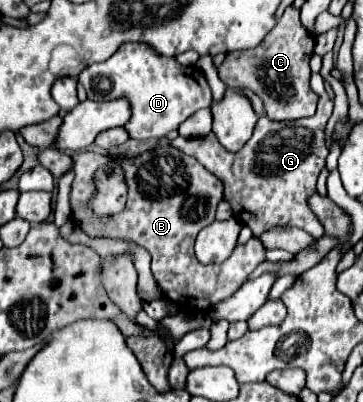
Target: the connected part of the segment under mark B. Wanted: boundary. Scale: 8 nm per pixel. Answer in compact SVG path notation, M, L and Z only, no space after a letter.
M159 144L153 150L143 152L137 158L121 158L121 162L115 162L125 176L125 184L127 184L127 206L123 212L113 214L113 216L93 216L95 212L89 206L91 196L97 194L97 186L95 186L95 172L103 166L107 166L107 156L101 154L93 154L93 152L83 152L81 156L75 156L75 180L71 186L71 210L73 210L73 222L91 238L117 238L117 240L129 240L135 242L139 246L143 246L149 254L151 254L151 272L153 278L157 282L157 286L161 288L161 292L173 302L177 304L177 308L181 310L191 310L191 312L207 312L213 306L217 306L219 302L227 300L229 296L233 296L241 284L247 282L249 274L265 262L265 246L263 242L259 242L256 237L251 238L247 244L237 245L229 258L223 264L201 264L195 258L193 252L193 242L195 236L199 234L201 228L205 228L207 224L211 224L215 220L215 210L217 204L223 200L223 182L219 178L215 178L211 172L207 172L195 158L179 152L177 148L169 146L169 144Z

